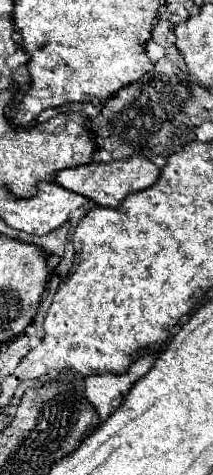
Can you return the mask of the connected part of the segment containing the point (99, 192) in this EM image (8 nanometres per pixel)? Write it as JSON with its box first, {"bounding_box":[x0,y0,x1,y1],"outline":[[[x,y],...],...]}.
{"bounding_box":[56,153,160,207],"outline":[[[134,153],[134,157],[130,157],[130,159],[112,161],[108,165],[90,163],[90,165],[82,165],[78,169],[76,167],[74,169],[64,169],[56,175],[56,183],[62,185],[64,189],[70,189],[78,195],[84,195],[84,197],[96,201],[102,207],[118,207],[126,195],[152,187],[158,177],[160,177],[160,167],[156,167],[142,153]]]}

